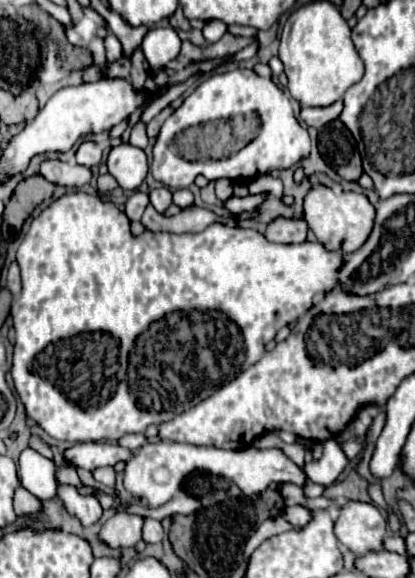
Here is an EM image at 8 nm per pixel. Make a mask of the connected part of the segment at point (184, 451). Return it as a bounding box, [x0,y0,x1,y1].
[123,442,305,508]

